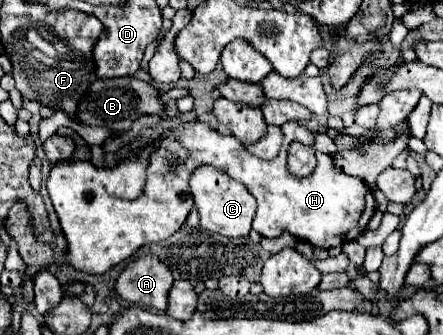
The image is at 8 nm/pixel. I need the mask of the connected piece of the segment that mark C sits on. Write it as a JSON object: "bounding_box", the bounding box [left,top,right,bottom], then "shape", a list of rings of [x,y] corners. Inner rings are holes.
{"bounding_box":[189,165,257,237],"shape":[[[199,165],[191,173],[189,187],[191,187],[191,195],[195,199],[195,207],[199,211],[203,229],[215,231],[225,237],[247,237],[249,235],[257,205],[255,205],[253,195],[247,193],[247,189],[239,181],[231,179],[229,175],[223,175],[223,171],[219,171],[217,167]]]}

